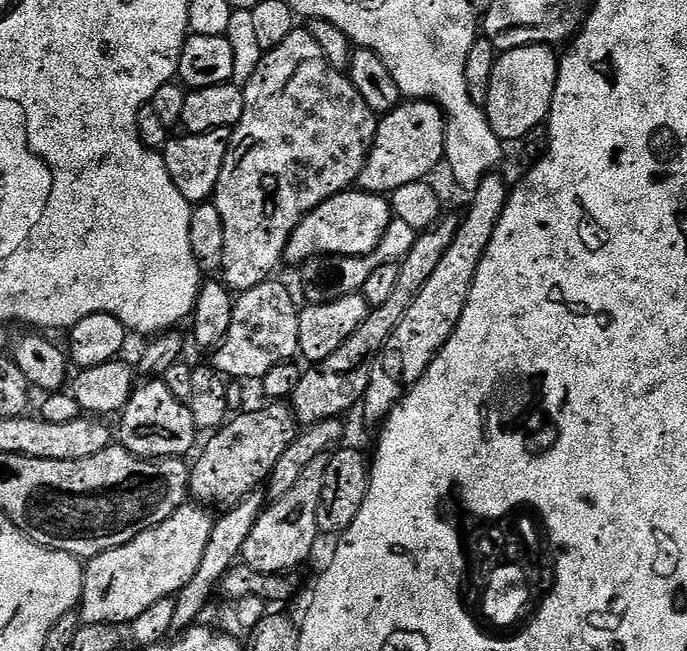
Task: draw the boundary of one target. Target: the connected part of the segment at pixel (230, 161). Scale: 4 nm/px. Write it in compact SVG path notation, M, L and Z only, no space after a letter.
M298 26L290 34L290 38L282 41L282 46L274 46L264 54L258 70L243 85L244 89L244 113L232 132L232 143L226 154L226 162L222 162L222 174L218 174L218 186L214 203L218 206L218 214L222 214L222 226L224 227L224 252L222 254L222 266L220 272L222 279L233 293L239 294L258 286L262 281L269 279L272 272L284 260L284 251L288 245L288 239L292 231L303 222L306 216L315 210L322 202L334 198L340 192L349 191L359 181L364 163L368 160L368 154L372 151L372 143L376 137L377 113L366 106L362 94L353 86L351 80L341 69L330 66L326 54L322 54L322 46L318 44L318 38L307 27Z

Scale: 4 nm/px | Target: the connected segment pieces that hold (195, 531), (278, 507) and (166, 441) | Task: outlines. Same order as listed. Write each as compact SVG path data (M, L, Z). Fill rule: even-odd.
M186 502L177 512L170 514L166 522L146 529L130 542L114 550L106 550L102 554L91 557L84 564L84 581L78 605L81 621L85 624L128 626L138 618L138 614L143 614L148 607L154 606L154 602L175 597L176 593L186 586L186 582L194 578L198 566L202 563L202 554L206 550L206 542L210 542L213 523L213 513L207 507L195 502Z
M313 466L302 470L302 478L294 482L294 487L286 498L271 501L260 513L250 538L246 538L242 553L243 563L262 574L291 573L298 564L312 552L316 536L321 535L318 526L318 502L322 498L323 467Z
M152 378L133 388L130 402L126 402L119 420L119 447L125 448L130 454L141 456L143 460L184 458L192 447L193 449L197 447L198 429L194 422L194 414L185 401L174 398L174 394L170 394L163 379Z

